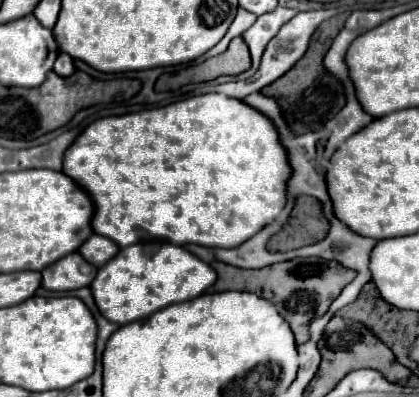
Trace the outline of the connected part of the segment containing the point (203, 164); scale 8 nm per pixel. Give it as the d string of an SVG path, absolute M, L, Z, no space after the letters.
M207 93L167 107L93 121L67 149L63 173L73 177L95 201L93 231L121 247L153 237L175 245L197 243L233 249L259 233L263 225L285 209L287 183L293 169L273 121L243 105L241 99Z

